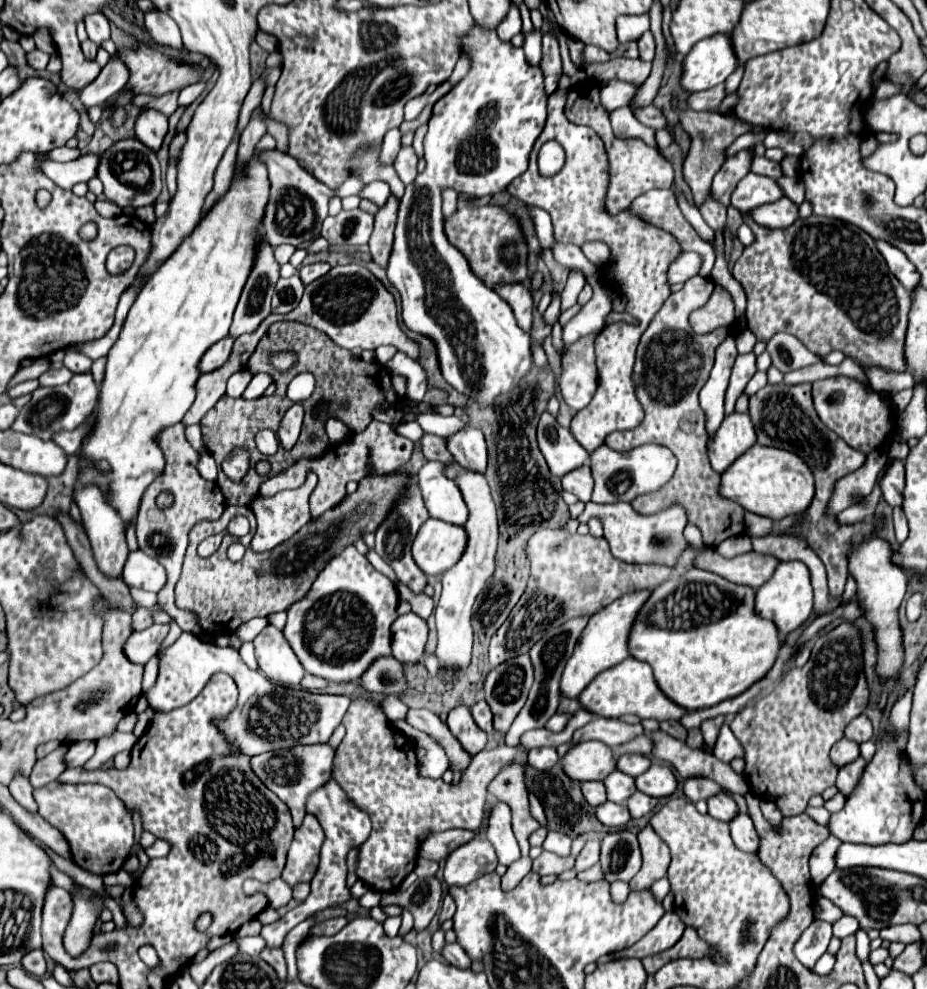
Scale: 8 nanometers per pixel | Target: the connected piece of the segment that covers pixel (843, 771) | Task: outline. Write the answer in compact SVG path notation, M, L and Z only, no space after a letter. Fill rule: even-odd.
M858 757L856 761L852 761L850 765L840 767L840 771L838 771L838 779L836 779L836 787L838 787L838 791L842 791L844 795L850 795L852 789L856 787L856 783L858 783L858 779L860 779L864 767L866 767L866 761L864 761L862 757Z

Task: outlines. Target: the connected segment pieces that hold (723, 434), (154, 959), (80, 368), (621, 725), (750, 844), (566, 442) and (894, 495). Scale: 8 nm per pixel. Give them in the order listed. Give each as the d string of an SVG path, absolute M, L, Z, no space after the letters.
M736 411L726 415L712 443L708 443L708 459L712 463L712 469L724 473L728 465L734 463L734 459L748 451L754 443L756 433L750 417L744 413L740 415Z
M144 945L144 947L140 947L138 955L140 955L140 959L142 959L142 961L144 961L148 967L154 967L154 965L158 965L158 955L156 955L154 947L150 947L150 945Z
M68 351L68 353L66 353L66 359L64 359L64 365L66 365L72 373L86 373L86 371L90 371L92 359L86 357L86 355L80 353L80 351Z
M594 717L590 723L586 723L584 727L580 727L572 741L570 743L563 743L557 748L559 756L559 762L562 757L567 753L568 747L574 745L574 743L580 743L580 741L590 741L590 739L596 739L596 741L602 741L606 743L608 747L618 747L618 745L624 745L636 737L644 735L644 727L642 725L628 725L620 719L602 719L602 717Z
M738 813L738 817L734 817L734 821L728 823L730 825L730 833L734 843L738 845L738 849L746 851L746 853L756 853L758 851L758 833L752 825L752 819L746 813Z
M542 413L538 421L538 447L550 467L550 473L558 477L578 469L590 459L588 451L550 413Z
M896 461L888 469L888 473L884 475L880 487L882 487L884 499L892 507L900 507L902 505L902 501L904 501L904 497L902 497L902 493L904 493L904 463L902 461Z

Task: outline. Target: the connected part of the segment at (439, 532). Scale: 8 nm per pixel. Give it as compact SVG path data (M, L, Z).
M428 519L418 531L412 547L416 565L430 577L440 575L458 563L466 549L464 527L450 525L438 519Z

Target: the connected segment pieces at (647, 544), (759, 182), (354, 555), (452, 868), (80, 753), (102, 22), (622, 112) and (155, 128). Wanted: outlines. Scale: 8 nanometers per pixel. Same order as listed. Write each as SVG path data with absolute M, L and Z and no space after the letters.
M590 501L586 503L582 515L584 513L590 513L590 519L596 517L602 523L604 539L610 543L612 555L626 563L652 563L674 569L678 557L688 547L688 541L684 539L684 527L688 525L688 517L680 505L670 505L668 509L658 511L654 515L640 515L630 503L598 505Z
M748 173L732 191L730 197L730 205L742 213L764 205L764 203L772 203L778 201L782 197L782 189L778 187L778 183L774 179L768 177L760 177L756 173Z
M348 545L328 561L310 591L288 609L284 637L308 673L334 683L354 681L374 659L390 655L390 625L398 617L396 607L394 583L378 573L354 545Z
M476 835L472 841L460 845L448 855L444 867L444 881L448 885L466 885L480 875L492 873L498 865L494 847L486 837Z
M78 741L72 743L66 753L68 767L82 767L94 755L94 741Z
M102 11L86 15L84 21L86 21L88 37L90 37L96 45L102 45L102 43L110 37L110 21L106 19L106 15L104 15Z
M620 107L616 111L610 113L610 123L612 123L612 129L614 129L614 135L616 137L622 137L622 139L642 139L644 143L648 143L650 147L658 149L655 140L655 131L642 125L628 107Z
M154 109L140 113L140 117L136 121L136 139L142 141L148 149L158 153L166 133L168 133L168 117L166 115L162 115Z

